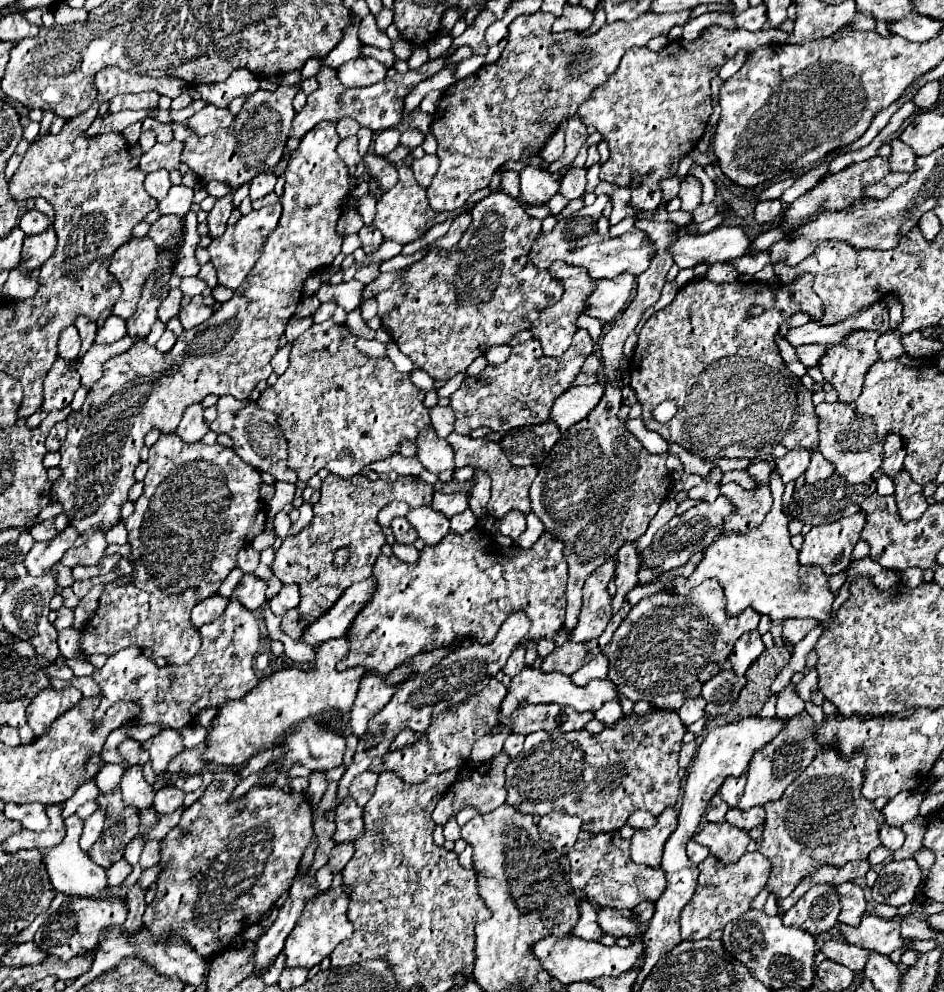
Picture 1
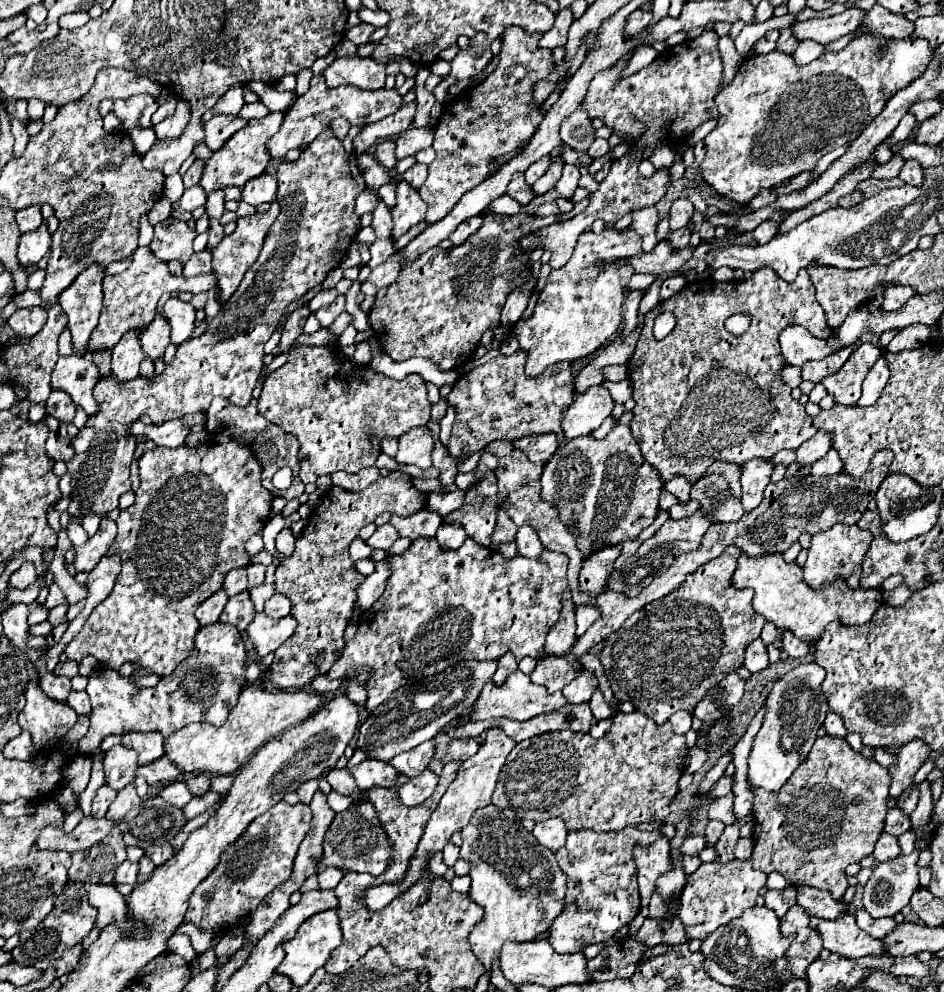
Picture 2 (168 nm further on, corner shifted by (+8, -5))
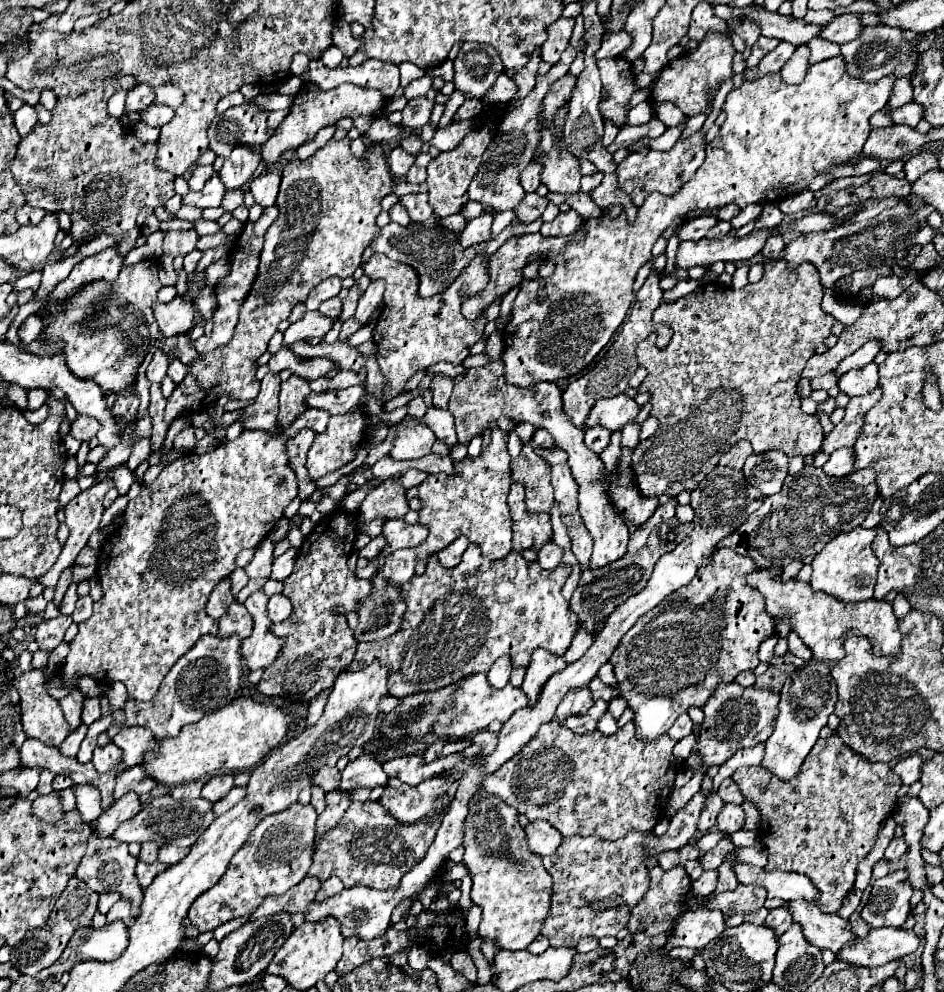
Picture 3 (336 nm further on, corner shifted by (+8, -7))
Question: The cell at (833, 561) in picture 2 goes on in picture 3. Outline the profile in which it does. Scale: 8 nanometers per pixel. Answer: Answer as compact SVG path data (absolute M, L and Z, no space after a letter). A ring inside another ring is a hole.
M860 526L848 534L838 534L836 538L832 538L812 560L810 586L814 590L832 594L844 602L870 600L876 584L876 572L878 572L878 558L870 548L874 536L876 530L866 530Z

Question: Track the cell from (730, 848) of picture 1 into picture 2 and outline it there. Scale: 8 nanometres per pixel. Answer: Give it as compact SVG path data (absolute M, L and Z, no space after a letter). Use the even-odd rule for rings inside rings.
M692 836L692 838L686 838L686 840L682 842L680 850L682 850L682 854L692 854L692 856L696 856L696 854L702 852L704 846L706 846L704 836Z

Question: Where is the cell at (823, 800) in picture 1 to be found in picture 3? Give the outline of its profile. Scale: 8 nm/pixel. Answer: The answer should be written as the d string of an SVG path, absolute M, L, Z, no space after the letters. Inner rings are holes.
M838 734L830 738L820 738L810 754L806 756L800 772L788 780L780 782L776 776L768 774L760 766L738 768L734 772L734 782L738 782L746 800L750 800L760 810L760 836L762 844L768 850L766 870L782 870L782 872L798 872L808 876L816 888L820 890L820 908L822 912L836 914L842 908L844 896L854 888L854 874L858 862L866 856L866 852L874 846L878 830L882 822L896 808L896 792L900 788L900 776L882 762L868 762L864 756L858 756L842 742Z

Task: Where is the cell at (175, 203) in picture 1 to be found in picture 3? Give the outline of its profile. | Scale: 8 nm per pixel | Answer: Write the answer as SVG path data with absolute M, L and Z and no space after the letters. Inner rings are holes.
M212 174L212 178L206 182L206 186L200 192L188 192L182 198L184 206L196 206L196 208L216 208L220 206L220 200L224 196L224 184L218 178L218 174Z

